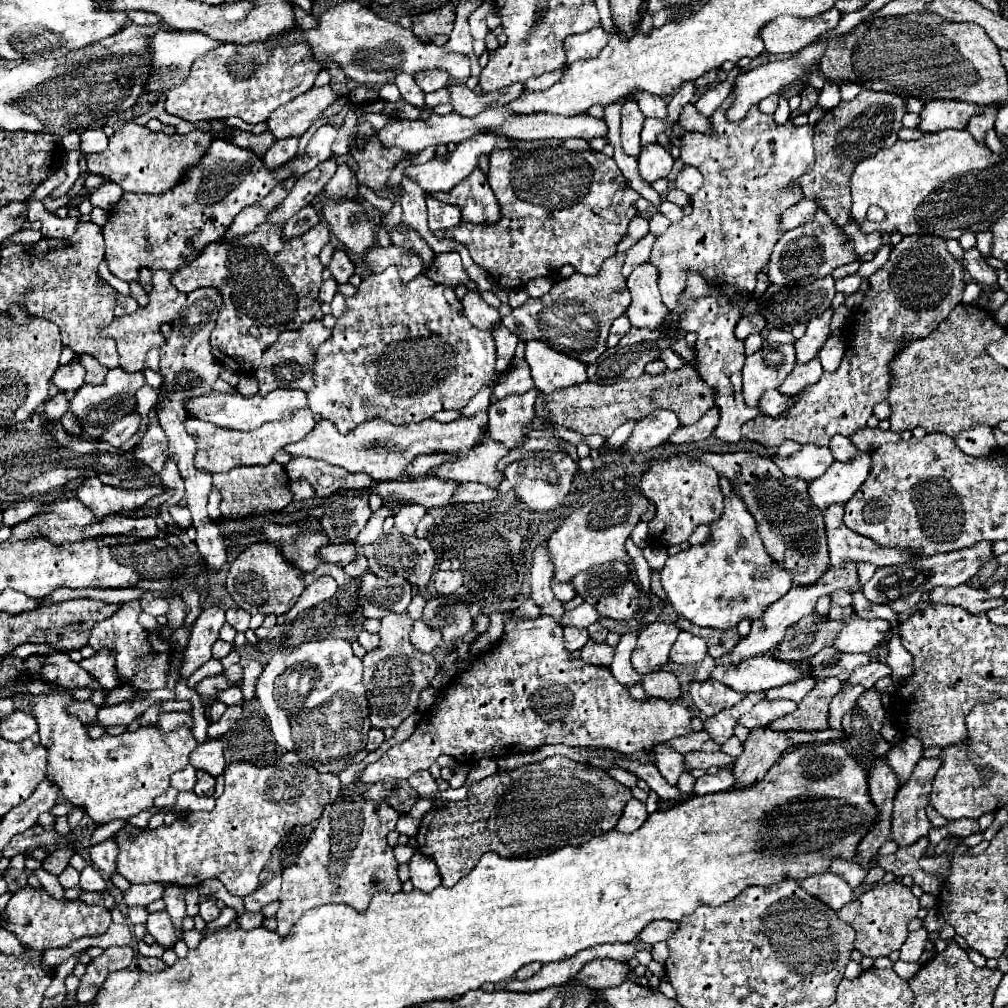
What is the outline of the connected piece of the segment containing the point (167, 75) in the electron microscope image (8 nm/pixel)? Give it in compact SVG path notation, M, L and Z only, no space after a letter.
M163 23L159 27L159 31L155 35L147 37L147 49L151 55L151 71L145 79L143 85L143 95L165 95L169 89L181 85L187 75L191 73L191 65L195 59L199 59L201 55L205 55L207 51L219 47L221 43L211 39L209 35L201 33L201 31L171 31L167 29Z

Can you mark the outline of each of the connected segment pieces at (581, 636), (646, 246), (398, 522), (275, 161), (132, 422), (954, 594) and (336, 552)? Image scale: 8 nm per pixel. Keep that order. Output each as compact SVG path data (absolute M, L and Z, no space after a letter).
M565 627L563 633L565 633L565 649L569 653L581 649L587 643L587 639L589 639L587 631L585 629L577 629L577 627Z
M649 233L649 235L645 235L641 241L637 241L637 243L625 253L625 261L623 261L623 269L621 269L621 275L623 275L623 277L629 277L629 273L631 273L637 265L641 265L643 261L649 259L653 241L655 241L655 237Z
M413 505L413 507L405 507L395 515L395 527L403 533L403 535L415 535L417 523L421 521L421 517L427 513L427 509L423 505Z
M281 139L277 141L265 155L263 155L263 167L265 169L277 169L281 165L285 165L289 159L295 157L297 153L297 143L299 139Z
M129 413L123 419L119 419L117 423L113 423L113 427L109 427L109 431L105 431L105 435L101 437L101 441L109 441L115 447L121 447L127 439L131 439L137 433L137 427L141 423L141 415Z
M961 583L959 587L935 587L929 593L929 601L931 603L953 603L959 605L963 609L967 609L969 613L985 613L993 607L999 607L1005 597L991 597L985 589L973 589L967 583Z
M351 541L351 543L337 543L337 545L327 545L321 549L321 557L323 561L329 561L329 563L335 563L339 567L345 567L347 563L355 561L359 555L359 549L357 545Z

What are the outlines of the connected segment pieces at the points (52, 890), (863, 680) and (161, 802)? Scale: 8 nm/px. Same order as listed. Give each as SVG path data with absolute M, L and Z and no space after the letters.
M24 868L24 872L27 877L29 877L29 875L37 875L39 881L41 881L41 887L43 887L53 899L57 899L57 901L67 901L65 889L61 887L61 883L59 883L59 879L57 879L55 875L49 875L45 869L35 869L35 871L31 871L31 869Z
M871 661L867 665L857 667L853 671L853 675L845 683L841 683L841 689L853 687L853 685L861 685L865 689L871 689L875 685L875 681L885 677L885 675L891 675L891 669L885 663L881 663L881 661Z
M169 787L163 795L159 795L159 797L155 799L155 805L157 805L157 807L171 807L171 805L175 805L175 801L177 801L177 789Z

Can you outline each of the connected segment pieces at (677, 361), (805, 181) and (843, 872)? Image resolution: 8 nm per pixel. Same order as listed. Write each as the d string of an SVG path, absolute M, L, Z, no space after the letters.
M665 349L665 351L661 351L659 359L665 361L667 369L671 369L671 371L673 371L673 369L679 369L679 367L683 367L683 365L687 365L685 359L681 359L673 349Z
M863 89L853 101L841 101L837 107L825 111L823 119L813 127L813 145L817 153L815 167L797 179L803 197L821 203L821 207L827 209L829 217L833 217L837 225L849 223L853 219L849 175L859 161L871 157L883 147L891 147L897 141L897 131L903 127L903 115L903 97L887 91L877 93L871 89Z
M833 859L829 865L829 873L835 873L839 877L843 877L853 889L859 887L867 875L867 871L855 863L855 861L845 861L845 859Z

